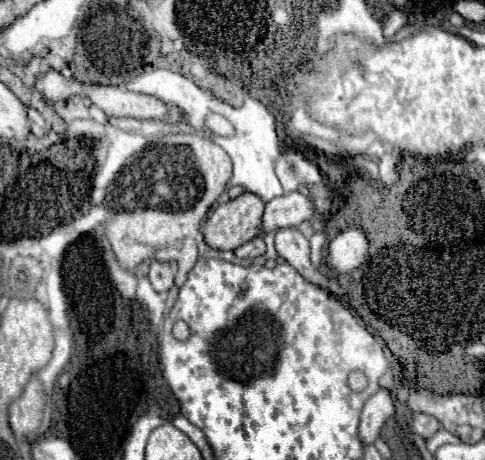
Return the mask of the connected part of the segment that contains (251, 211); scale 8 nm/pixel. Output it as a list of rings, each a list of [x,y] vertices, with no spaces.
[[[252,192],[220,204],[204,224],[204,242],[212,250],[236,250],[244,242],[260,236],[262,212],[264,202]]]

